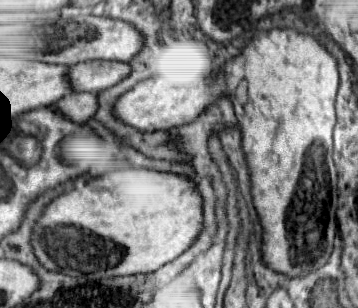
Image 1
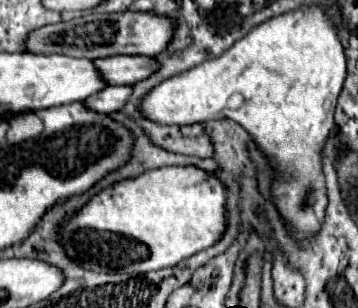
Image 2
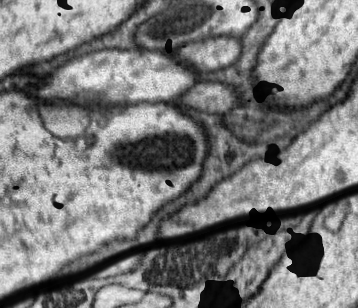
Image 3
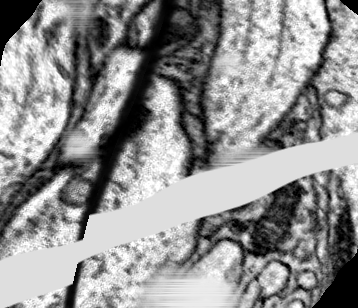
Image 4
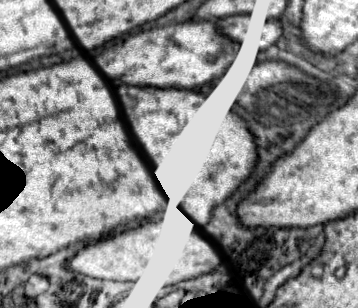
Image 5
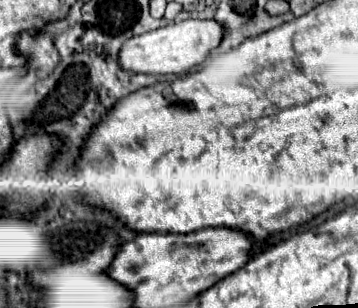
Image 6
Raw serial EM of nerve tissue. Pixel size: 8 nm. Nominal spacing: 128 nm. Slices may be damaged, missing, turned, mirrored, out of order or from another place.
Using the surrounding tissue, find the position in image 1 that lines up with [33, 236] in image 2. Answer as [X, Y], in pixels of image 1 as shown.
[33, 236]

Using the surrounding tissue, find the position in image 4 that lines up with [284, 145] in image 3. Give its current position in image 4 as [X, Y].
[213, 51]

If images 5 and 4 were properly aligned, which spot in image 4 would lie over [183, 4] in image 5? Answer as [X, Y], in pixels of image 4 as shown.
[94, 25]

